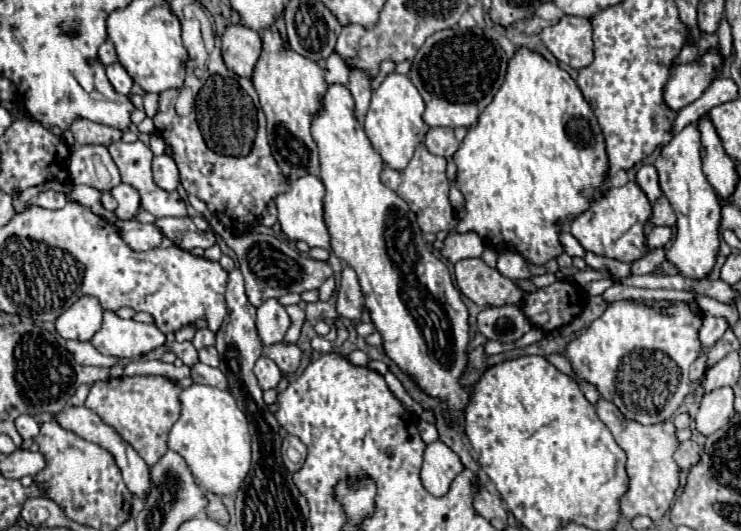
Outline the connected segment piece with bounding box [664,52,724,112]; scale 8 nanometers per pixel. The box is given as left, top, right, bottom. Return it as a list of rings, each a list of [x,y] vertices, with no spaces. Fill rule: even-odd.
[[[708,52],[692,64],[670,68],[670,78],[664,86],[664,102],[670,110],[678,112],[702,96],[714,78],[720,76],[724,60],[718,52]]]

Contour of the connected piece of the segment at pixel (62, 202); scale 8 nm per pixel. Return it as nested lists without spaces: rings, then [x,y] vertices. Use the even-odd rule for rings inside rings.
[[[46,190],[42,192],[36,200],[34,200],[36,206],[40,208],[48,208],[48,210],[60,210],[66,206],[66,198],[62,192],[54,192],[54,190]]]

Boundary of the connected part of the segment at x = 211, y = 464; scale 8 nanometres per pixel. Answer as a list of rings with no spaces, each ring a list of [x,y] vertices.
[[[192,384],[180,392],[182,412],[168,434],[168,448],[178,452],[190,466],[196,482],[218,496],[236,494],[250,468],[248,420],[228,390]]]

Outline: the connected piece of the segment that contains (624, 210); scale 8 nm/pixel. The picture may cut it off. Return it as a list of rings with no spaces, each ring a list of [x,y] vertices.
[[[628,182],[622,188],[612,186],[604,198],[596,200],[584,214],[580,214],[580,218],[572,220],[572,234],[588,252],[632,264],[648,252],[654,252],[654,248],[648,246],[644,234],[644,224],[650,216],[650,200],[636,182]]]

